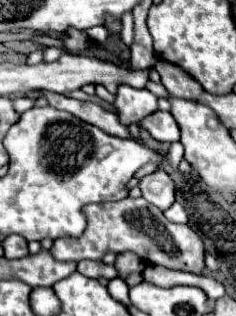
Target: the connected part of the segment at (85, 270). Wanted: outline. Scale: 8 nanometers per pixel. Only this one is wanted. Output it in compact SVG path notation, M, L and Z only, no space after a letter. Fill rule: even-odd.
M81 260L77 264L77 272L85 274L85 276L91 276L91 278L101 278L103 276L107 280L111 280L111 278L117 276L115 266L107 266L103 262L95 262L95 260Z

